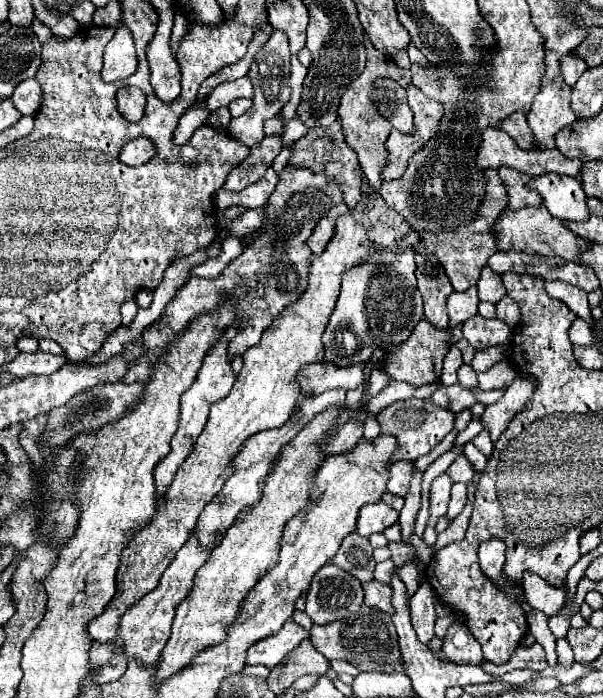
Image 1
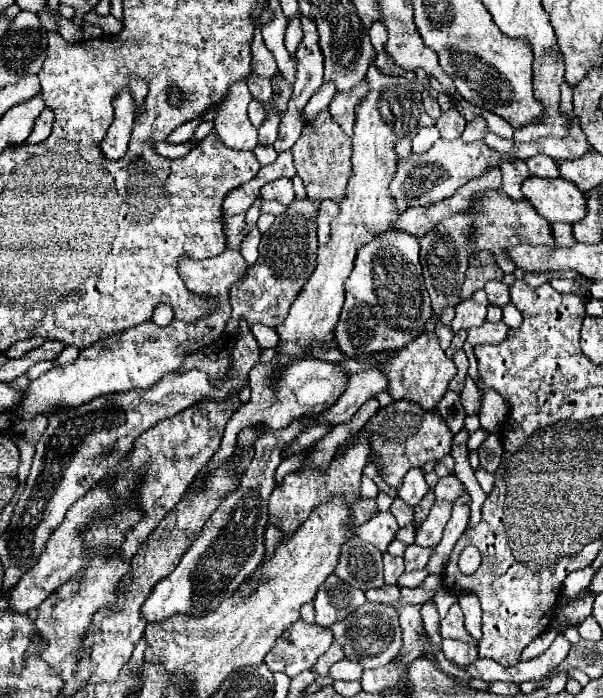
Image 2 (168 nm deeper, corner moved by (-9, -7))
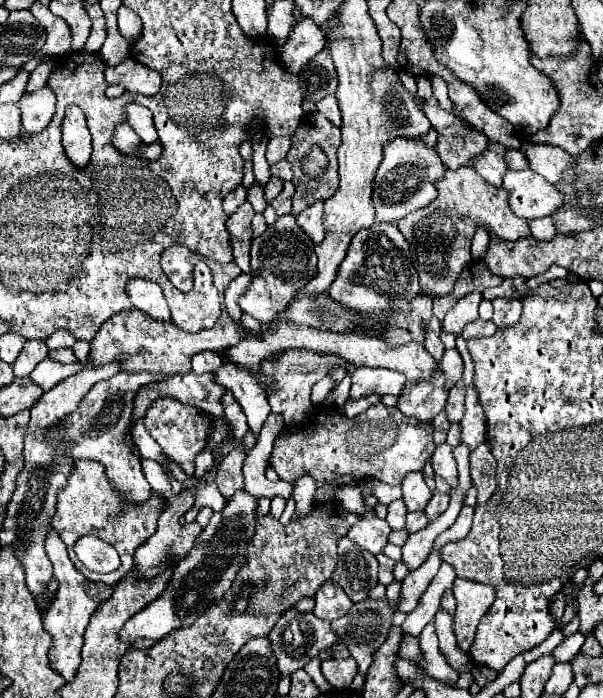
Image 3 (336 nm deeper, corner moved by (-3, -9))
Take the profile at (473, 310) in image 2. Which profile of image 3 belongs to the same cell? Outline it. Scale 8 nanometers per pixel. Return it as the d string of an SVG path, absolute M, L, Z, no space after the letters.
M470 293L464 295L460 301L456 301L456 305L446 313L444 321L442 321L442 329L454 335L460 335L464 325L472 323L478 319L478 305L482 301L480 293Z

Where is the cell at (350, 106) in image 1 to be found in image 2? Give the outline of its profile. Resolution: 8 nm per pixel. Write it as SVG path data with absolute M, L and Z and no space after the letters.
M360 83L356 89L344 93L336 93L330 103L330 115L342 127L342 131L352 137L354 121L356 121L356 105L368 95L368 83Z

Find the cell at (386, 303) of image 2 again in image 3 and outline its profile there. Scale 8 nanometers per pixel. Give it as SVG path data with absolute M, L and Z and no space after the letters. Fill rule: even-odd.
M374 223L372 227L358 231L338 267L334 283L328 289L334 301L366 313L378 313L384 309L408 311L410 301L416 299L418 291L420 283L418 273L412 267L410 247L394 223ZM406 289L408 295L404 295Z

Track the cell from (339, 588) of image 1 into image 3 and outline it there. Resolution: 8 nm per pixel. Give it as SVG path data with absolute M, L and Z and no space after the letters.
M326 581L314 595L316 607L314 607L314 615L326 621L334 621L338 617L342 617L350 607L352 601L348 599L348 595L342 591L340 585Z

